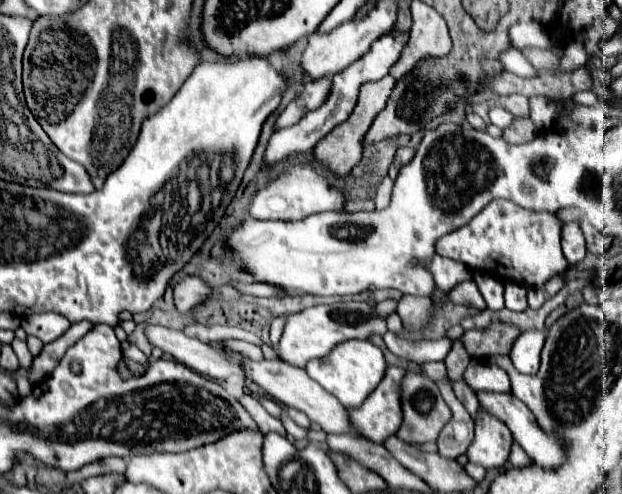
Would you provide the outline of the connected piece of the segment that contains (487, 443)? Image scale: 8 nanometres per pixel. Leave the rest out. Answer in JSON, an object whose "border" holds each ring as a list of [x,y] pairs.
{"border":[[[479,408],[475,418],[475,438],[469,444],[465,456],[469,462],[483,468],[499,468],[509,460],[513,444],[513,434],[505,422],[489,414],[485,408]]]}

